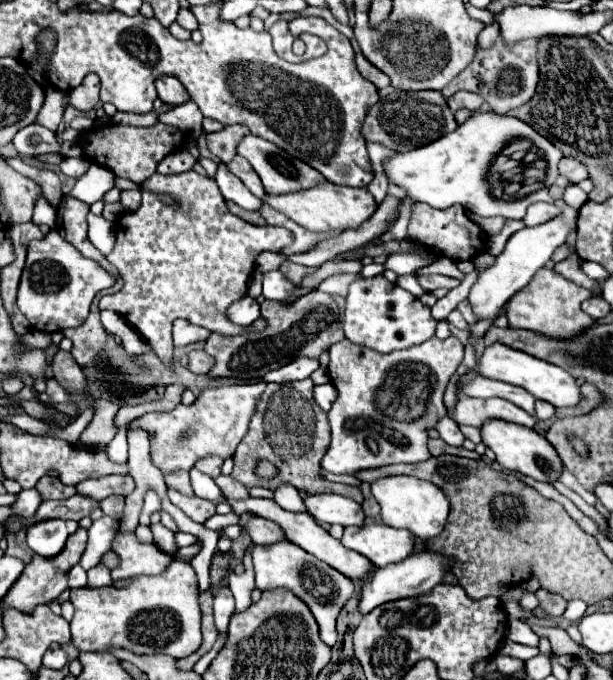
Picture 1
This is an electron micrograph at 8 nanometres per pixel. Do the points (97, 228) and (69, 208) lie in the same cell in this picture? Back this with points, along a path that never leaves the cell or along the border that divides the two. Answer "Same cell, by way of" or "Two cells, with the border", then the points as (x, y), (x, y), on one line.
Two cells, with the border (90, 212), (87, 216), (88, 237), (94, 244), (94, 247), (102, 255), (107, 256)

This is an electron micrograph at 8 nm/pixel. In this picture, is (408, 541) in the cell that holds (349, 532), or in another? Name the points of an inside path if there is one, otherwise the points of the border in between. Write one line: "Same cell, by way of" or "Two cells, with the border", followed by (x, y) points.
Same cell, by way of (348, 533), (353, 543)

